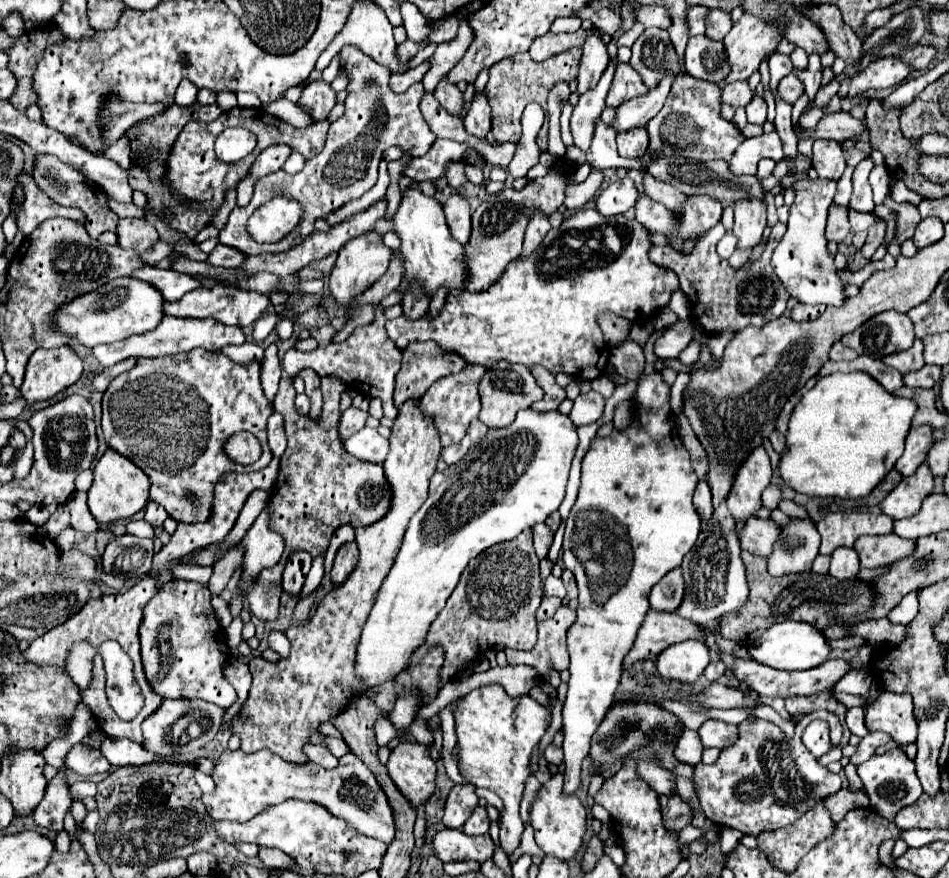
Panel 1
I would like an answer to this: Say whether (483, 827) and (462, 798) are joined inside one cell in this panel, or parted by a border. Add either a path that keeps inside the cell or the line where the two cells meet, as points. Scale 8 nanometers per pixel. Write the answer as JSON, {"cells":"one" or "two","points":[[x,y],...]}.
{"cells":"two","points":[[462,830],[465,821],[469,819],[470,814],[473,813],[475,807],[477,807],[478,804]]}

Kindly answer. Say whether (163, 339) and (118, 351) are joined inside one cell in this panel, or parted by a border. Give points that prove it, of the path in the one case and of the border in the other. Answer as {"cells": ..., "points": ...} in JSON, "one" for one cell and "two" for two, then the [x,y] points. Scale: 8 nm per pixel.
{"cells":"one","points":[[162,336]]}

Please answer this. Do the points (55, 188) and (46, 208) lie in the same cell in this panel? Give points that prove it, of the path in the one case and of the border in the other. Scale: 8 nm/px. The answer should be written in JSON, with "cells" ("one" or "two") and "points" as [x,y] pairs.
{"cells":"two","points":[[32,176],[37,187],[47,197],[55,201],[57,205],[80,209],[86,217],[86,223],[84,224]]}

